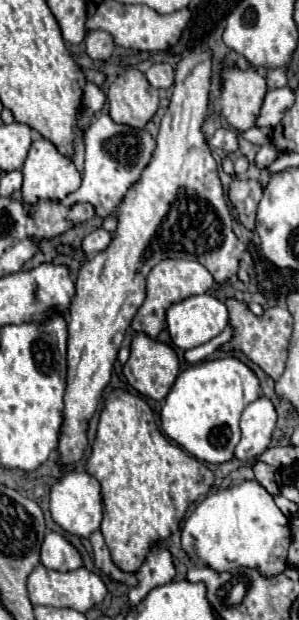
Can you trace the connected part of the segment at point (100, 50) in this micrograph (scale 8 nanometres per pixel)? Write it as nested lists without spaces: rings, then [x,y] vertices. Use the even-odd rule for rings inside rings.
[[[101,29],[89,31],[87,37],[85,37],[85,45],[87,45],[87,55],[91,59],[101,59],[101,61],[109,59],[113,49],[115,49],[113,37],[107,31],[101,31]]]

